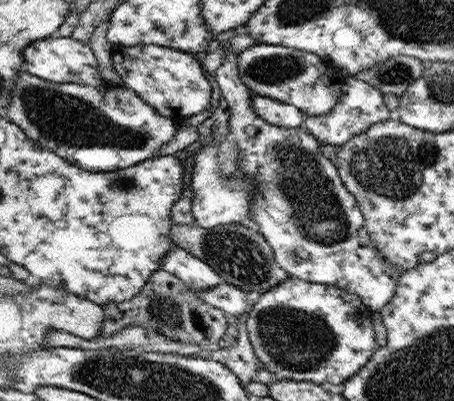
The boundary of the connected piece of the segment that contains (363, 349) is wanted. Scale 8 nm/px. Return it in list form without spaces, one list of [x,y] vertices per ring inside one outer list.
[[[290,277],[264,292],[248,314],[246,328],[259,361],[292,381],[342,384],[377,352],[372,312],[360,296],[336,286]]]

